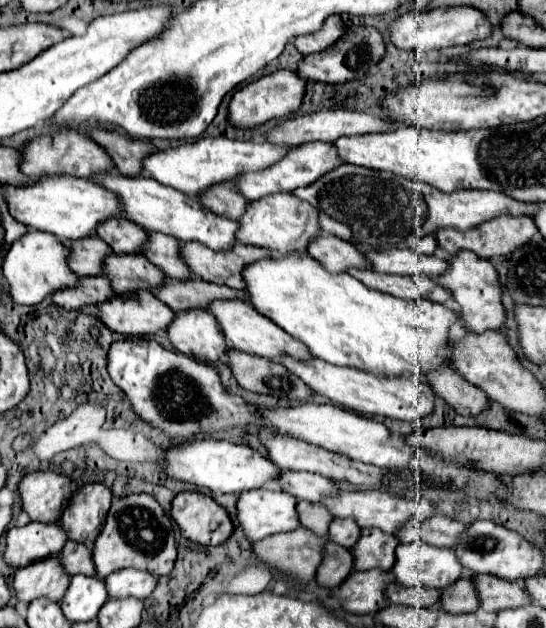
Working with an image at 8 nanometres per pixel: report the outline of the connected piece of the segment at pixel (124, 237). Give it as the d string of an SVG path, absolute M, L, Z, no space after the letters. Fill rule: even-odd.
M124 217L106 219L96 227L96 235L104 239L114 253L138 253L146 239L146 231Z

